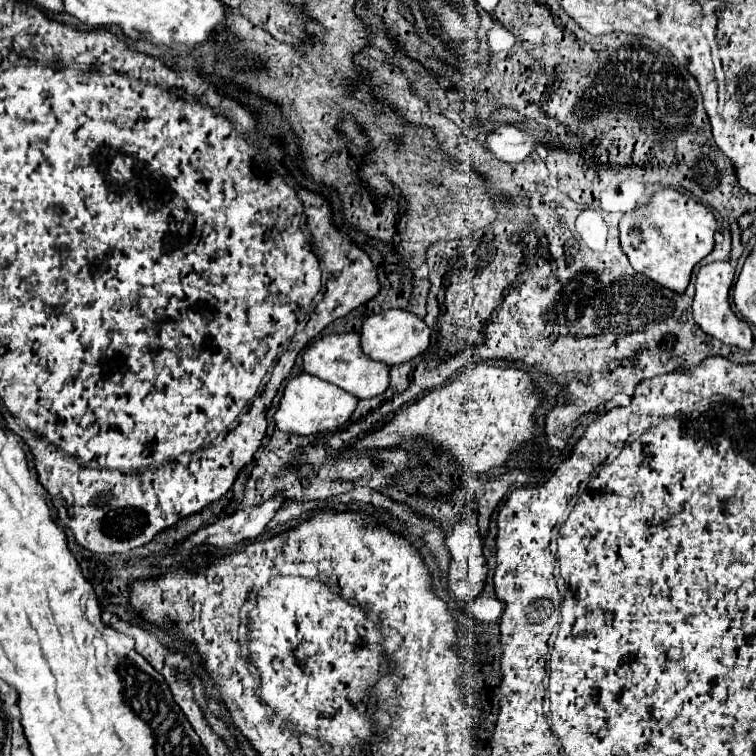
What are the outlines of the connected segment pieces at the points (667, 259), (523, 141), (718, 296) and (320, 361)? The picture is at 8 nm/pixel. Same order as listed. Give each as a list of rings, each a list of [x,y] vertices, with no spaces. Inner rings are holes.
[[[659,190],[649,204],[627,212],[619,222],[621,248],[631,266],[671,292],[685,292],[691,272],[715,248],[717,222],[711,210],[677,190]]]
[[[499,126],[487,134],[481,146],[501,162],[521,162],[525,156],[531,154],[531,150],[535,150],[537,142],[549,146],[545,138],[533,138],[521,128]]]
[[[713,262],[699,270],[695,282],[695,298],[693,298],[693,320],[701,326],[701,330],[727,346],[735,346],[739,350],[749,352],[753,348],[753,332],[751,326],[737,318],[729,306],[729,288],[735,278],[735,268],[729,262]]]
[[[329,334],[313,342],[303,354],[303,372],[317,376],[325,382],[331,382],[355,398],[375,398],[383,394],[389,386],[389,366],[381,362],[373,362],[365,354],[361,354],[359,334]]]

